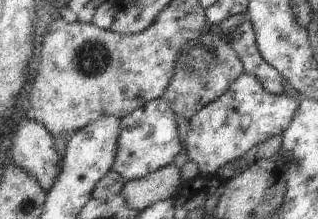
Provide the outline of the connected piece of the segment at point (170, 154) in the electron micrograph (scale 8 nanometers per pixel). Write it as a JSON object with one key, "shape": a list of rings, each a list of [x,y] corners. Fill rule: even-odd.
{"shape":[[[165,98],[148,101],[121,120],[120,143],[112,171],[118,171],[126,180],[138,180],[173,164],[182,152],[182,139],[177,125],[178,115]]]}

